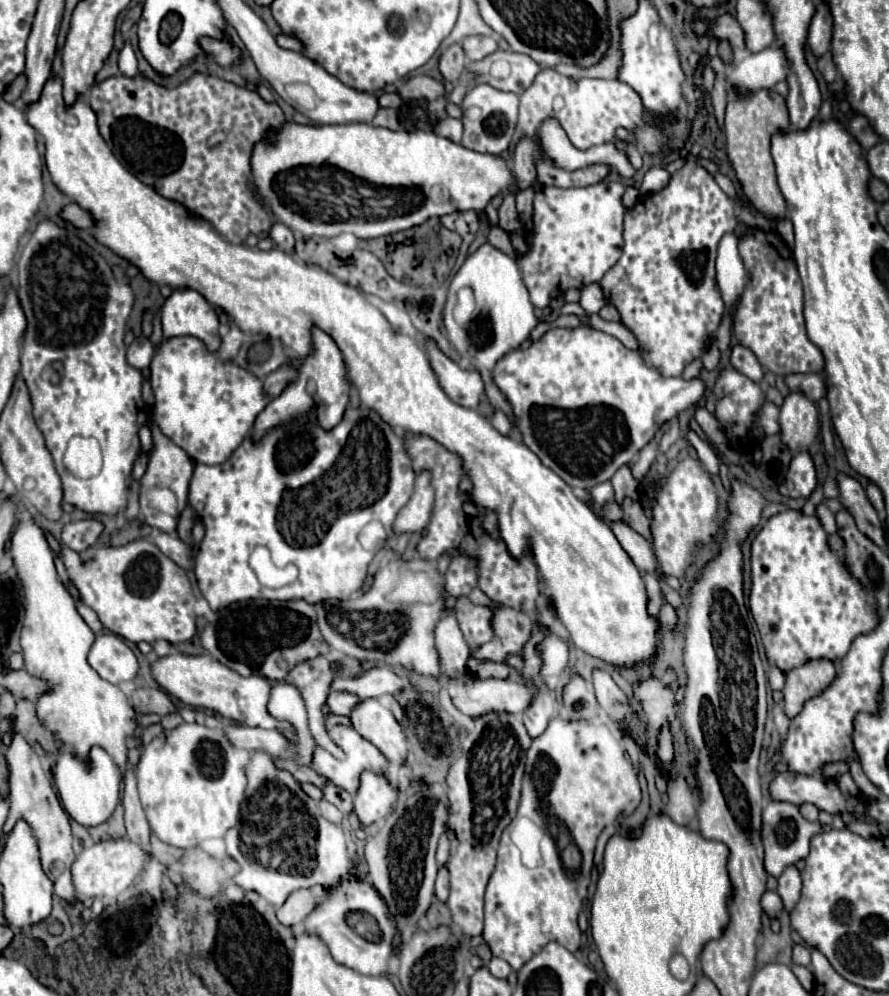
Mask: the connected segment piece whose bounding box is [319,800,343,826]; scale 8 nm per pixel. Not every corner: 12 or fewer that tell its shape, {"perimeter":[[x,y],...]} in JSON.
{"perimeter":[[327,800],[319,802],[321,814],[341,826],[343,814]]}

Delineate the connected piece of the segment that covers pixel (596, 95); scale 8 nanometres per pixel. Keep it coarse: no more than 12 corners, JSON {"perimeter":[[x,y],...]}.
{"perimeter":[[543,68],[519,102],[515,138],[555,116],[577,148],[643,120],[619,80]]}

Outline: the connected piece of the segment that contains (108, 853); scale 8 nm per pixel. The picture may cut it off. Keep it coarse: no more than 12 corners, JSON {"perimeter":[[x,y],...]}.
{"perimeter":[[97,842],[73,862],[77,896],[115,898],[147,862],[147,848]]}

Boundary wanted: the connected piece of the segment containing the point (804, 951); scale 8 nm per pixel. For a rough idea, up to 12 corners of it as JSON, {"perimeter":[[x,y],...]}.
{"perimeter":[[795,944],[793,962],[811,964],[809,948]]}

